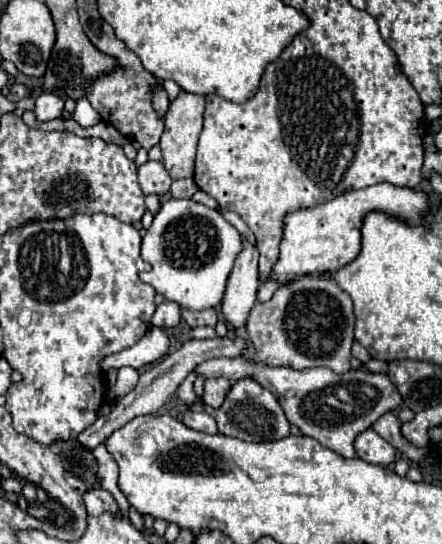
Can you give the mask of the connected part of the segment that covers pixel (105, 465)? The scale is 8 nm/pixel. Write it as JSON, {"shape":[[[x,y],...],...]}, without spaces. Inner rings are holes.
{"shape":[[[106,442],[98,444],[94,448],[94,456],[98,458],[100,470],[98,470],[98,478],[100,478],[100,488],[110,490],[110,494],[114,494],[114,498],[118,498],[118,504],[122,506],[122,510],[126,510],[128,514],[128,500],[122,494],[122,490],[118,488],[118,464],[114,460],[114,456],[106,450]]]}

